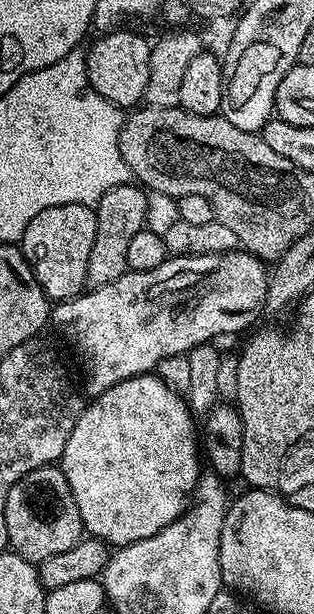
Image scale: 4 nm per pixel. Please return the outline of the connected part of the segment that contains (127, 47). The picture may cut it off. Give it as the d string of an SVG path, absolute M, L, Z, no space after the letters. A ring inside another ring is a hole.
M114 28L97 37L101 38L94 40L90 50L84 51L91 88L95 88L95 92L99 92L99 96L103 96L103 100L111 104L122 108L136 107L144 99L149 79L150 39L145 39L143 35L136 34L133 30L120 28Z

